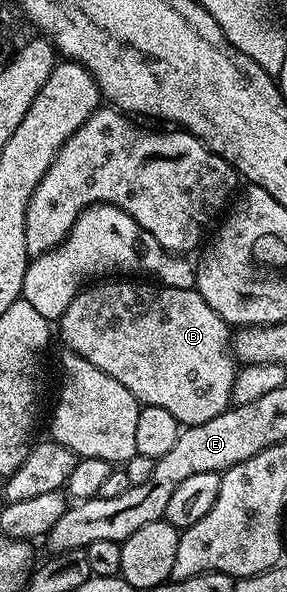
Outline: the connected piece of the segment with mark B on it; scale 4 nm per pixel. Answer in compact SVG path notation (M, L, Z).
M114 278L109 282L94 282L89 286L83 287L82 291L76 294L76 298L72 298L72 302L68 302L68 310L64 310L62 319L57 321L56 328L57 331L58 328L62 331L63 342L76 355L80 356L78 358L81 361L96 366L100 370L104 370L104 374L112 374L112 378L116 378L116 382L128 386L131 394L138 399L139 405L150 405L168 410L168 413L172 414L173 418L178 420L182 426L208 422L208 418L216 418L216 414L225 412L232 404L230 395L234 389L236 361L232 351L231 325L227 324L224 318L220 318L220 314L216 314L216 310L212 310L212 306L208 306L208 302L204 302L202 295L194 288L176 290L175 288L163 288L157 282L133 284L134 282L130 278Z

